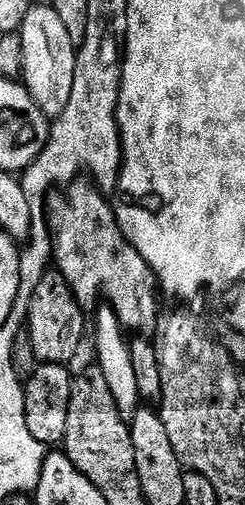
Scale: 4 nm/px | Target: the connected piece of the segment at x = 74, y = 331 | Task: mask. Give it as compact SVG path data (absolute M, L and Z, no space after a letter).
M51 269L44 277L40 277L40 285L36 285L36 293L32 293L24 324L28 335L30 331L30 347L38 358L37 362L73 364L73 359L82 347L82 338L88 335L86 315L87 312L76 301L68 281L57 269Z

